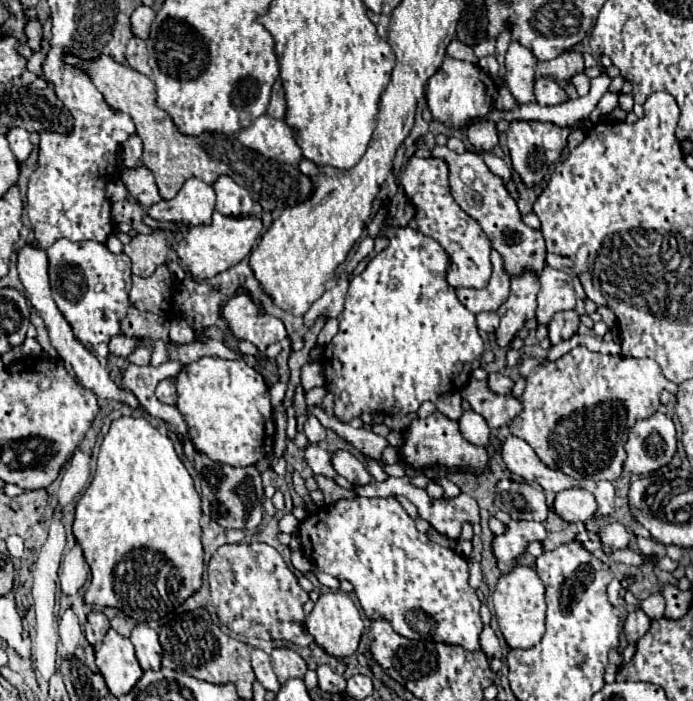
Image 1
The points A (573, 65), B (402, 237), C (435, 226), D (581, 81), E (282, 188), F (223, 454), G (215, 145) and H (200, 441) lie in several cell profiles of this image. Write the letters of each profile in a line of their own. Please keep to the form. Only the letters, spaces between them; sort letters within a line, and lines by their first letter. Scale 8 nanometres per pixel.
A
B
C
D
E G
F H

